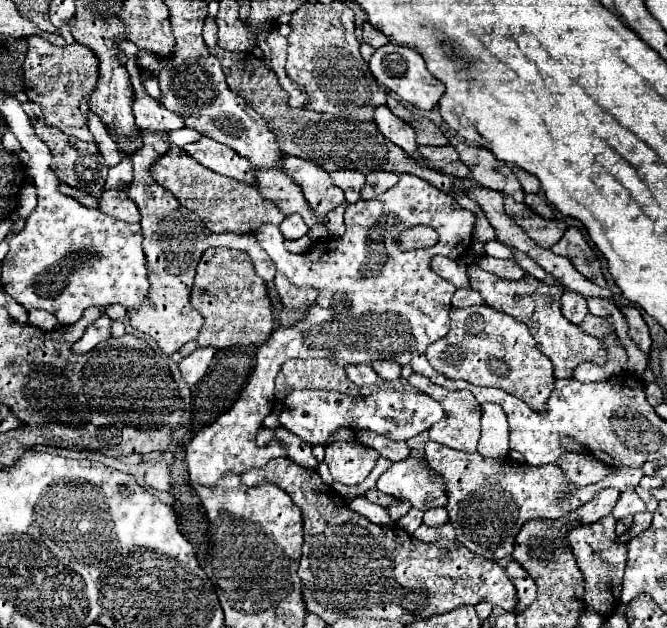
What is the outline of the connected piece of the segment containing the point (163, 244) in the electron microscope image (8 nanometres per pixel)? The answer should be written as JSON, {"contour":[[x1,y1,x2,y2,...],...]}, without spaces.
{"contour":[[143,130,143,136,145,136,143,148,141,148,141,152,135,152,131,158,133,160,133,182,131,182,131,186,127,186,127,194,141,212,141,226,143,226,143,238,145,238,143,252,147,258,147,272,149,272,151,288,147,292,143,306,129,310,127,314,129,314,129,322,135,330,151,336,165,354,173,354,185,342,197,340,199,330,203,326,203,316,191,306,189,292,193,288,197,262,209,246,239,248,239,250,247,252,253,260,255,270,259,270,259,276,267,284,273,282,275,264,269,260,267,252,263,248,259,248,257,240,253,240,251,234,235,234,235,232,213,234,213,232,209,232,209,228,205,228,205,224,201,222,201,218,195,212,181,206,169,190,161,188,159,184,155,184,155,180,151,180,149,166,153,162,149,162,149,160,157,160,157,156,163,156,163,152,169,148,169,144,163,140,165,134,167,132]]}

